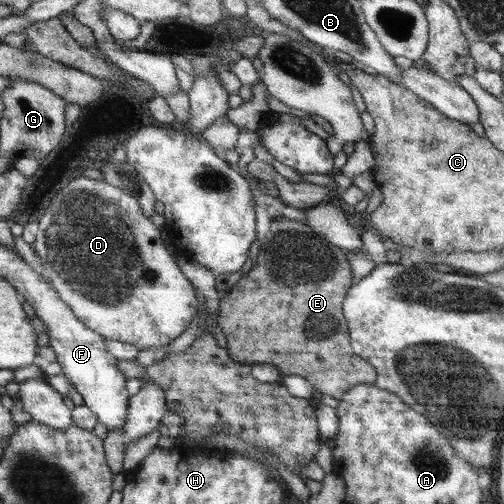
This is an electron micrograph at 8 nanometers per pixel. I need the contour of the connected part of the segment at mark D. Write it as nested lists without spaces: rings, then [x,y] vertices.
[[[80,176],[74,178],[65,188],[62,188],[56,197],[48,204],[45,213],[38,221],[38,231],[35,234],[35,241],[32,244],[36,256],[42,259],[42,274],[50,281],[55,289],[59,292],[60,298],[64,300],[75,311],[75,314],[91,327],[92,330],[102,334],[108,340],[118,340],[118,342],[126,342],[126,344],[134,344],[138,350],[148,350],[148,348],[158,348],[167,346],[175,338],[178,338],[192,322],[192,318],[198,312],[198,300],[196,300],[196,292],[194,285],[182,274],[174,256],[166,250],[166,246],[160,240],[160,230],[154,226],[154,222],[140,210],[140,202],[134,195],[126,194],[120,187],[111,186],[100,180],[91,180]]]

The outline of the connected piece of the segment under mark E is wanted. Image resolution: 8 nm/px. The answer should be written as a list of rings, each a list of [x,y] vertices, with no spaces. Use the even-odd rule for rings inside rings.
[[[292,219],[271,221],[252,256],[254,266],[218,300],[218,326],[227,340],[227,353],[248,364],[274,364],[282,375],[301,376],[321,394],[342,400],[352,386],[378,380],[378,372],[367,359],[360,358],[351,345],[351,327],[344,317],[344,301],[354,284],[352,264],[344,249],[324,240],[312,226]]]

